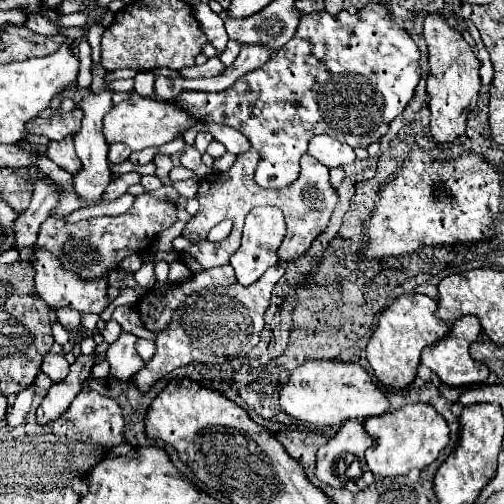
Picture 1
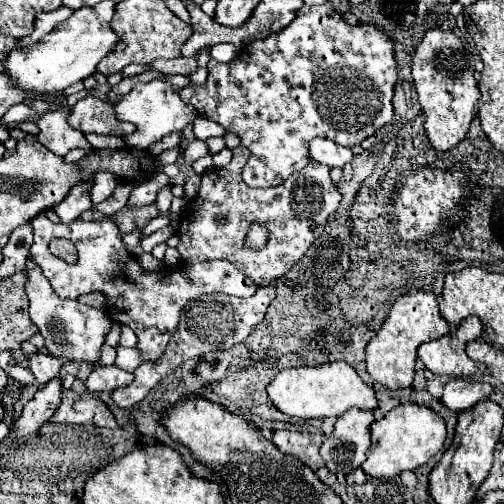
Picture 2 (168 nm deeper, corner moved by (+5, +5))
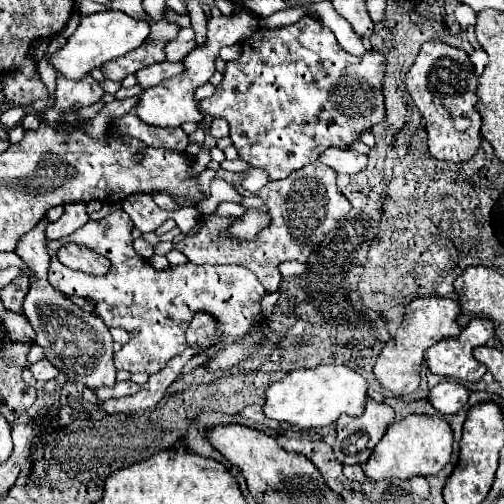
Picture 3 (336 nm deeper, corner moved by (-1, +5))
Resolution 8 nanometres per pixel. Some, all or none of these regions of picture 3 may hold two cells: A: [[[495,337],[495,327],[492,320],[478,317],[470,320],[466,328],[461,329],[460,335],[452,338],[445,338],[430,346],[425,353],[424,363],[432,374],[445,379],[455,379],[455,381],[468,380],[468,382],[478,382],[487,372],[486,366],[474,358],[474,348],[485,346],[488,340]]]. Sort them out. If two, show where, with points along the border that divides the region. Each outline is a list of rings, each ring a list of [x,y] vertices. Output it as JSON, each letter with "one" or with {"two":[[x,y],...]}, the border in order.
{"A":"one"}

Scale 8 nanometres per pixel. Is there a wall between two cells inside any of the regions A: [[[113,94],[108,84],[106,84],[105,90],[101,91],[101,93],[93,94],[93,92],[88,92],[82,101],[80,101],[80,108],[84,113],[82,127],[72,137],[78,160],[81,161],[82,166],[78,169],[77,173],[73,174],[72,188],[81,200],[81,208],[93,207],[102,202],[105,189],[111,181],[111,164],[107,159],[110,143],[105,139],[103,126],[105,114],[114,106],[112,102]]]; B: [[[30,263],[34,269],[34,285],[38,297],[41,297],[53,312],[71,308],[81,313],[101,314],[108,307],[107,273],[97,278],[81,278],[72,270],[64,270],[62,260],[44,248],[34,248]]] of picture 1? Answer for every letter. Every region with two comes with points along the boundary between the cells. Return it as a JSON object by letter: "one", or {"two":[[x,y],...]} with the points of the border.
{"A":"one","B":"one"}

